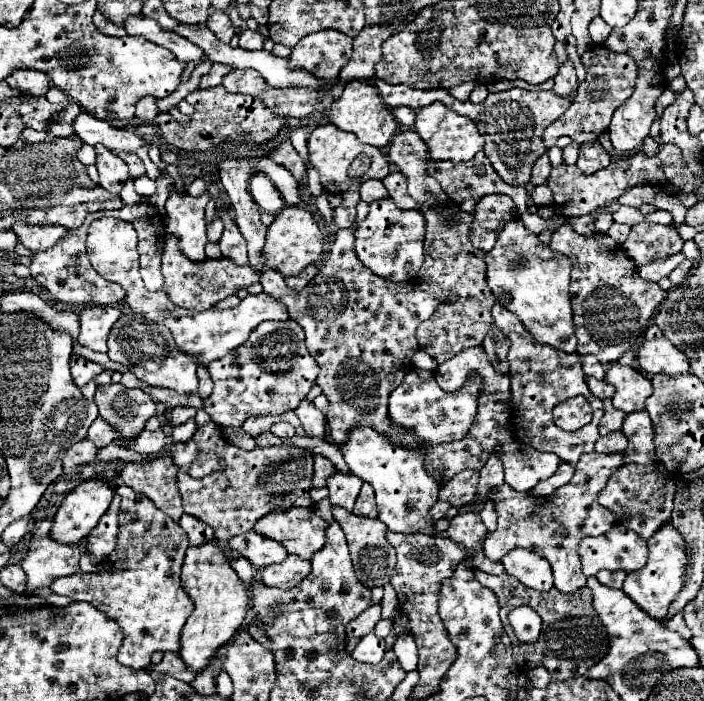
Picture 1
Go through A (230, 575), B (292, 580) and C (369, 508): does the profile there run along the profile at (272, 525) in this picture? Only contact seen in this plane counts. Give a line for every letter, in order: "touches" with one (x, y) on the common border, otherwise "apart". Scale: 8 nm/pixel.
A: apart
B: touches (299, 556)
C: apart

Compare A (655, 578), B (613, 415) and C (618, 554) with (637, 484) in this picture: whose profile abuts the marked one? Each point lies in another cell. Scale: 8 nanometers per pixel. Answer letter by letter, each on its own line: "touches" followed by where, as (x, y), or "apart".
A: touches (657, 529)
B: touches (623, 421)
C: touches (632, 530)

